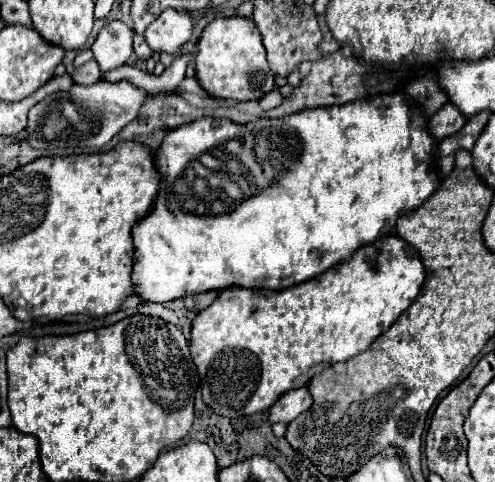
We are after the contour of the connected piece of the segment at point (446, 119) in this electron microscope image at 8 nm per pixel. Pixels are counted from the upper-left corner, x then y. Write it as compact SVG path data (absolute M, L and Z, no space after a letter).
M444 104L430 120L428 120L428 132L432 134L434 140L442 140L448 138L452 134L458 134L460 128L464 126L466 118L456 112L456 106L452 104Z

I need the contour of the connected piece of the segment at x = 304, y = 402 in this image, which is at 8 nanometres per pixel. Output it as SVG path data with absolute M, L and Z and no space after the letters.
M302 386L300 390L290 390L288 394L280 396L276 400L276 404L270 408L268 412L268 420L274 422L282 422L288 424L292 422L298 414L302 414L304 410L308 410L308 406L312 404L312 398L308 394L308 388Z

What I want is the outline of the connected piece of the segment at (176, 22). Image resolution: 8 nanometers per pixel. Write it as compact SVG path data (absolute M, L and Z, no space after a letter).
M164 10L144 32L146 44L154 52L178 52L192 36L192 20L188 12Z

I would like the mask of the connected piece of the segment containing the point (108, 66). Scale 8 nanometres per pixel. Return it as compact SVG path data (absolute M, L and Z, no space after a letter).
M120 20L102 26L98 38L92 44L94 60L102 72L120 68L132 56L134 32Z

